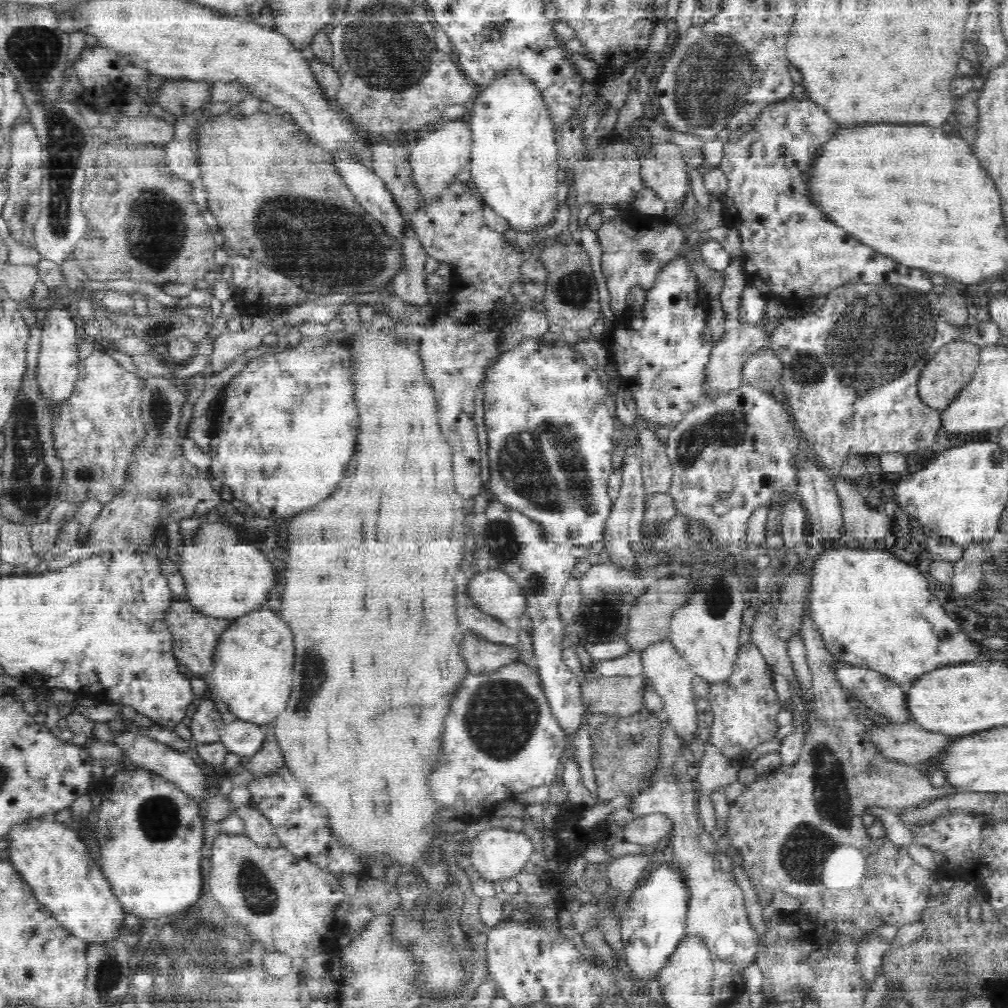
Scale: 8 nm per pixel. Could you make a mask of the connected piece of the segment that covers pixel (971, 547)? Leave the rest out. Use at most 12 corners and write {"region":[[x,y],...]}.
{"region":[[989,540],[971,541],[952,562],[947,586],[960,597],[979,588]]}

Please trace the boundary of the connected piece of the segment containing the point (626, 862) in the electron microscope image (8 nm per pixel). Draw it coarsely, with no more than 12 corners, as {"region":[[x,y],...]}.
{"region":[[640,852],[613,859],[609,888],[635,890],[662,858]]}

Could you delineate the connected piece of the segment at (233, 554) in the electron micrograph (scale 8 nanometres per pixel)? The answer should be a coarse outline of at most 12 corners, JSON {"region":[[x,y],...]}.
{"region":[[220,523],[179,551],[187,600],[235,619],[264,608],[276,568]]}

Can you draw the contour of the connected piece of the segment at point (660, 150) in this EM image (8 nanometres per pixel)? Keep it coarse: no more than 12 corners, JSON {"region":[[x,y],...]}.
{"region":[[653,144],[641,159],[645,186],[664,201],[689,188],[684,148]]}

